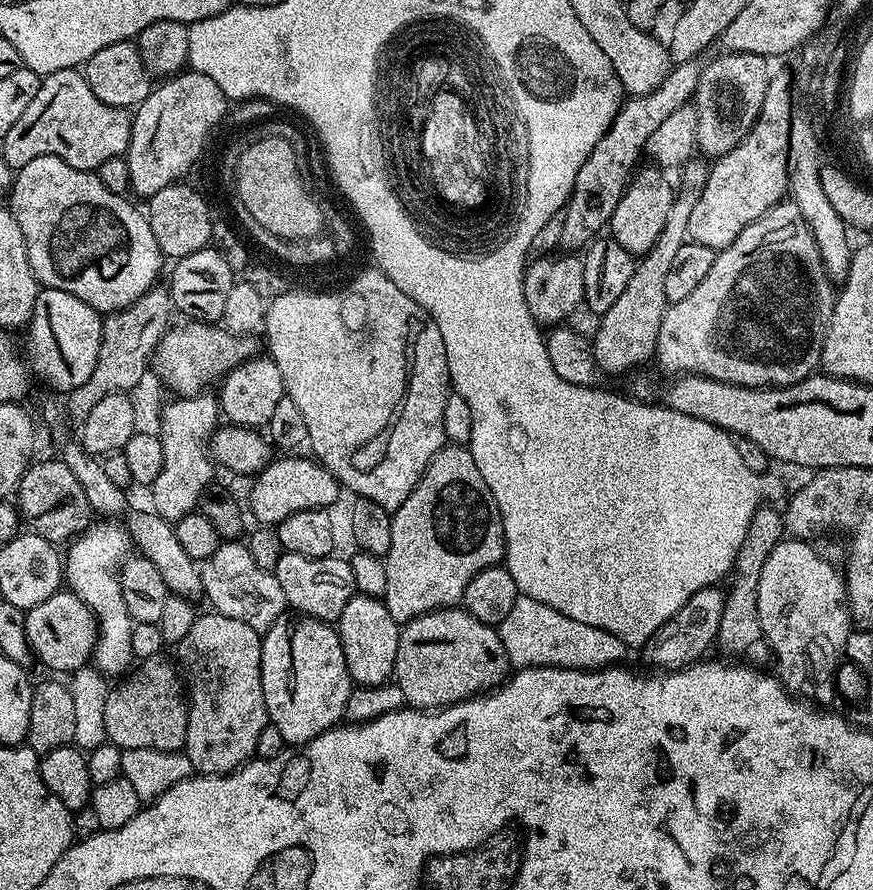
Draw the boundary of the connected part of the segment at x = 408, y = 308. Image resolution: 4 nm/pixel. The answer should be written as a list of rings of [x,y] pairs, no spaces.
[[[371,266],[365,272],[360,272],[356,276],[353,284],[348,284],[345,288],[340,288],[337,292],[295,292],[289,290],[283,292],[281,296],[275,296],[269,303],[268,313],[264,319],[262,336],[268,339],[267,355],[278,366],[278,371],[284,379],[284,391],[287,396],[294,398],[298,410],[306,421],[308,431],[308,444],[312,448],[311,455],[319,460],[324,467],[330,469],[337,480],[345,489],[348,488],[357,497],[378,502],[389,514],[396,511],[402,502],[414,490],[414,486],[422,478],[426,466],[431,462],[446,441],[444,438],[443,412],[446,410],[446,398],[450,394],[450,381],[448,378],[448,363],[446,362],[446,346],[442,342],[442,334],[438,334],[438,326],[418,302],[414,302],[379,267]]]

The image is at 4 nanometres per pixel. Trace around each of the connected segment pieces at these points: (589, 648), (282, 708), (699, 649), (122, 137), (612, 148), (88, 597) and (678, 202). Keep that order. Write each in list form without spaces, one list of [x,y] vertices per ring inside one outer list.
[[[521,595],[516,598],[513,609],[497,627],[497,632],[506,646],[509,663],[516,668],[550,665],[556,668],[596,671],[621,663],[628,652],[628,646],[609,631],[567,618],[552,606]]]
[[[285,614],[273,622],[260,642],[262,662],[262,694],[266,698],[269,725],[278,728],[285,745],[303,746],[309,744],[318,734],[337,727],[344,720],[346,698],[350,698],[354,681],[346,666],[346,654],[342,654],[340,633],[327,620],[299,615]]]
[[[713,586],[698,590],[678,614],[671,616],[644,645],[642,652],[656,670],[679,670],[695,664],[709,655],[708,647],[717,643],[722,626],[722,610],[726,592],[723,587]]]
[[[67,68],[41,79],[38,94],[34,94],[30,106],[26,106],[22,118],[10,126],[2,151],[14,170],[39,156],[57,156],[78,170],[95,172],[106,158],[118,158],[127,153],[131,133],[129,109],[106,106],[106,102],[94,98],[94,90],[90,90],[83,71]]]
[[[687,60],[675,65],[669,71],[668,77],[650,94],[628,96],[621,103],[614,122],[606,130],[606,134],[602,134],[598,146],[590,150],[590,158],[582,162],[582,170],[578,170],[572,195],[564,208],[566,222],[563,223],[559,245],[561,249],[583,249],[603,233],[600,231],[608,228],[610,218],[614,214],[614,206],[618,206],[618,198],[624,193],[634,169],[641,163],[640,156],[642,160],[645,155],[644,147],[646,142],[650,142],[650,134],[654,134],[654,130],[658,130],[658,126],[662,126],[663,120],[670,118],[674,110],[693,99],[699,81],[700,68],[693,61]]]
[[[100,518],[88,525],[79,536],[67,545],[64,561],[64,579],[67,587],[96,615],[98,631],[94,668],[105,677],[120,678],[133,667],[130,636],[134,623],[126,610],[126,598],[120,585],[120,568],[133,551],[134,545],[127,527],[112,518]]]
[[[693,158],[683,165],[681,172],[684,173],[680,176],[680,184],[678,180],[678,187],[675,189],[672,205],[666,217],[666,226],[662,226],[658,242],[650,251],[639,257],[638,263],[632,269],[630,282],[626,282],[626,290],[622,290],[618,302],[614,302],[614,306],[610,306],[610,310],[606,310],[599,317],[600,329],[597,330],[596,337],[591,337],[590,345],[597,369],[601,373],[631,373],[636,370],[631,368],[636,368],[655,357],[658,330],[662,326],[664,311],[669,306],[666,298],[666,274],[670,274],[674,257],[689,239],[690,210],[694,210],[694,202],[698,202],[706,186],[709,171],[709,161],[704,158]]]

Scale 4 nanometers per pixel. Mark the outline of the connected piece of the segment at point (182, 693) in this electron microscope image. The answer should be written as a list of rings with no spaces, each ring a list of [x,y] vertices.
[[[161,654],[139,661],[117,683],[121,683],[117,688],[109,687],[105,700],[105,734],[117,748],[148,747],[166,752],[183,749],[188,721],[186,688],[177,665],[166,657]]]

